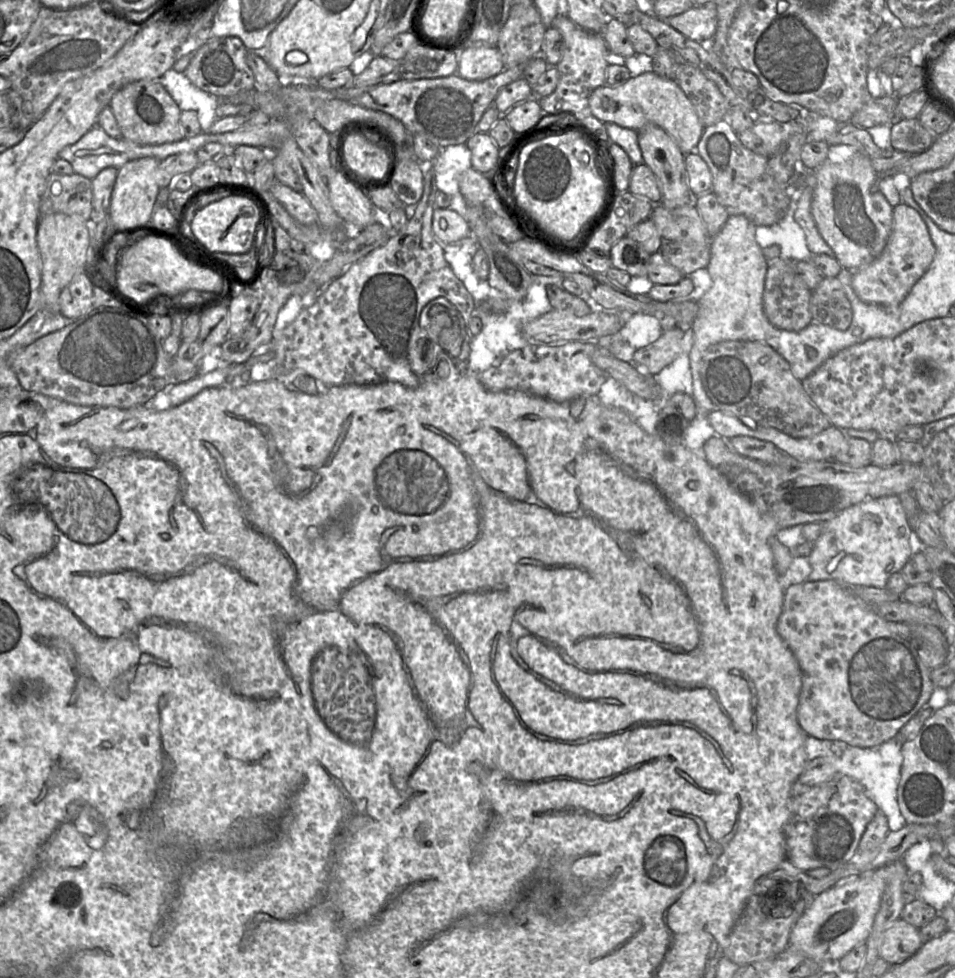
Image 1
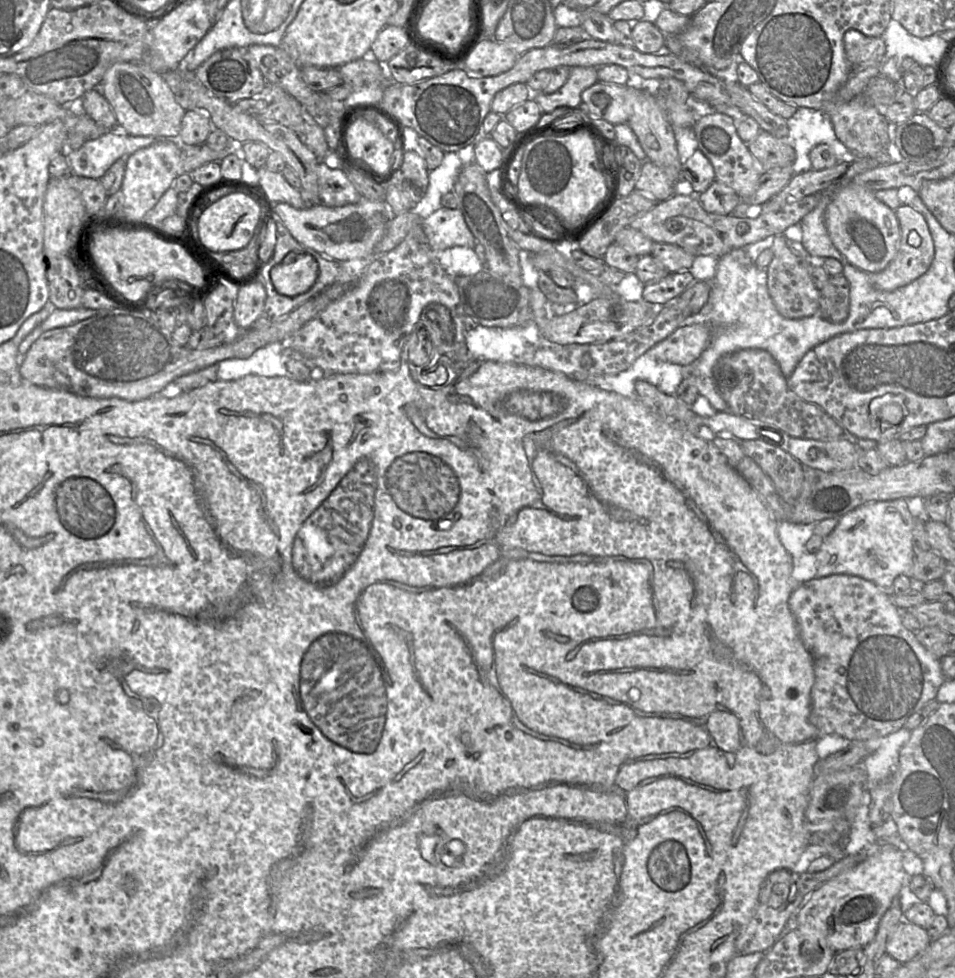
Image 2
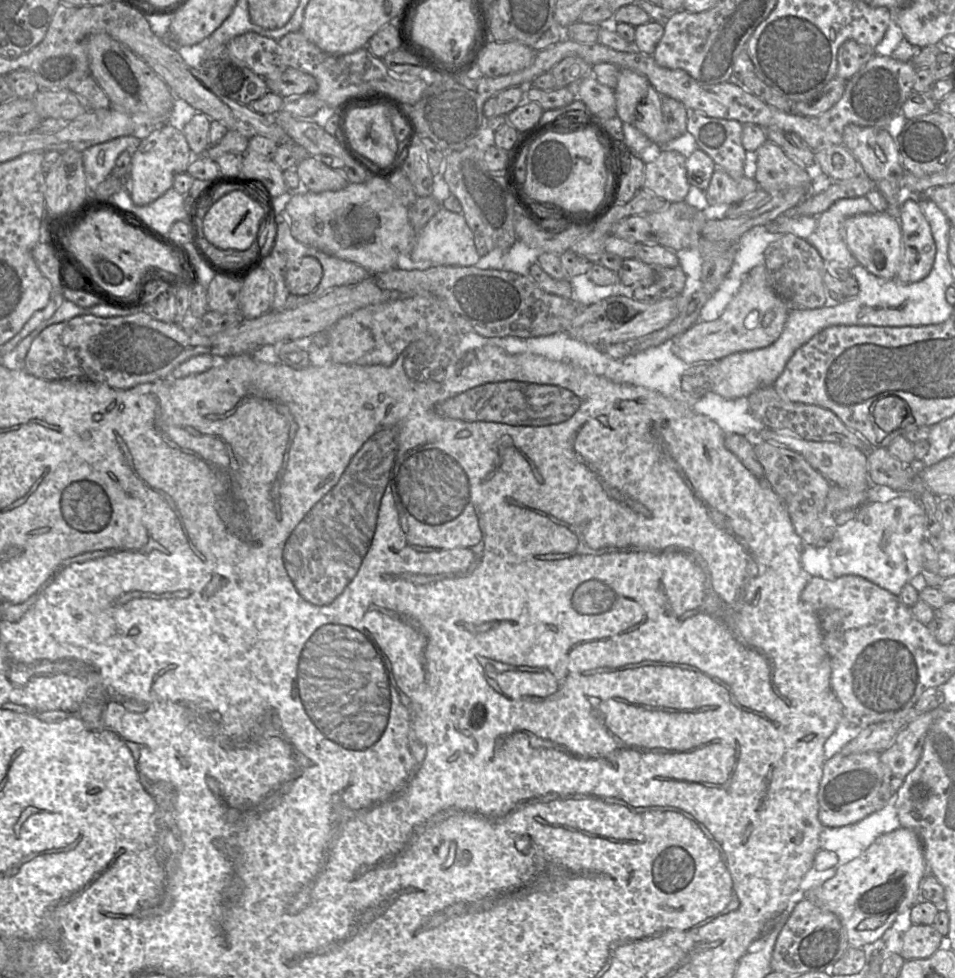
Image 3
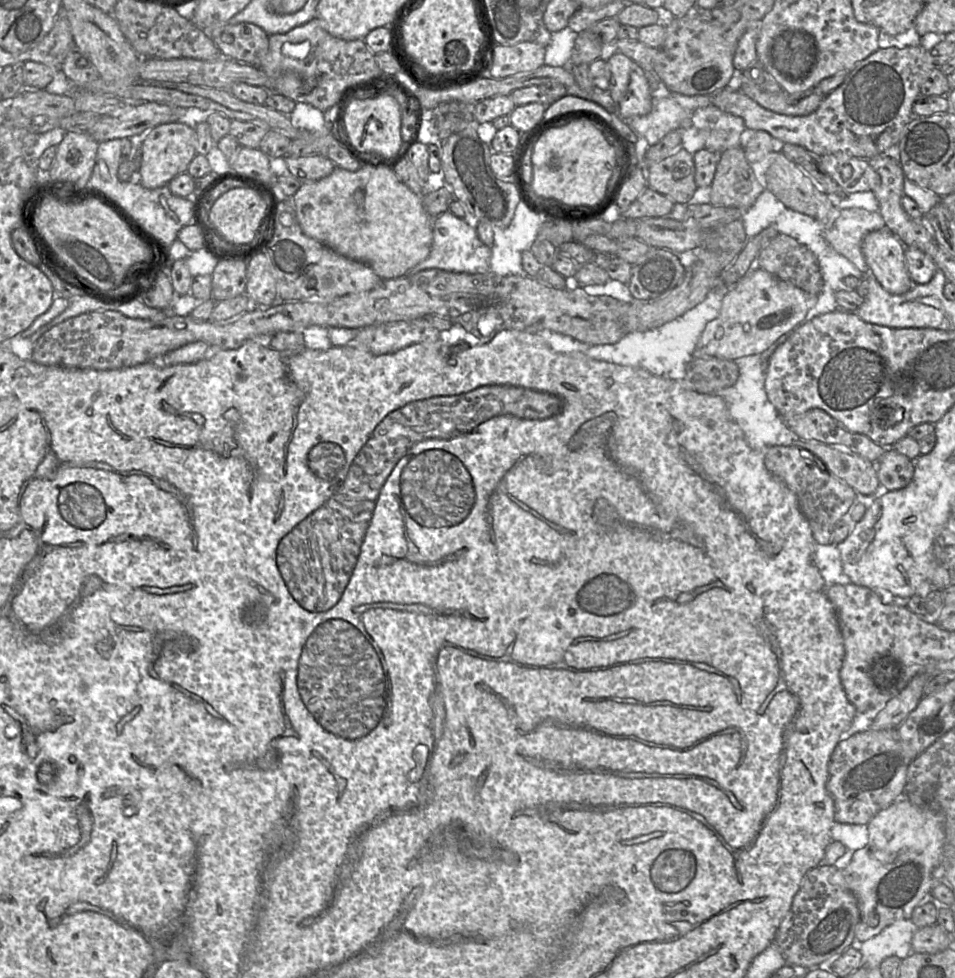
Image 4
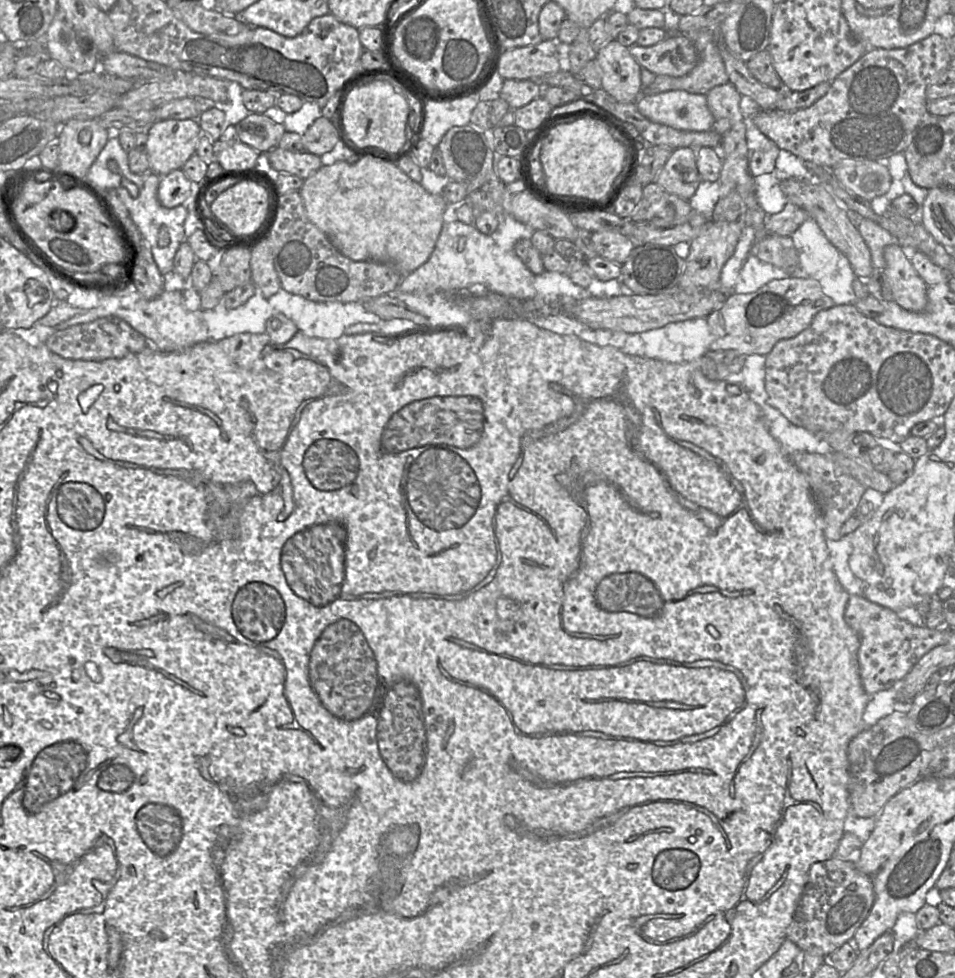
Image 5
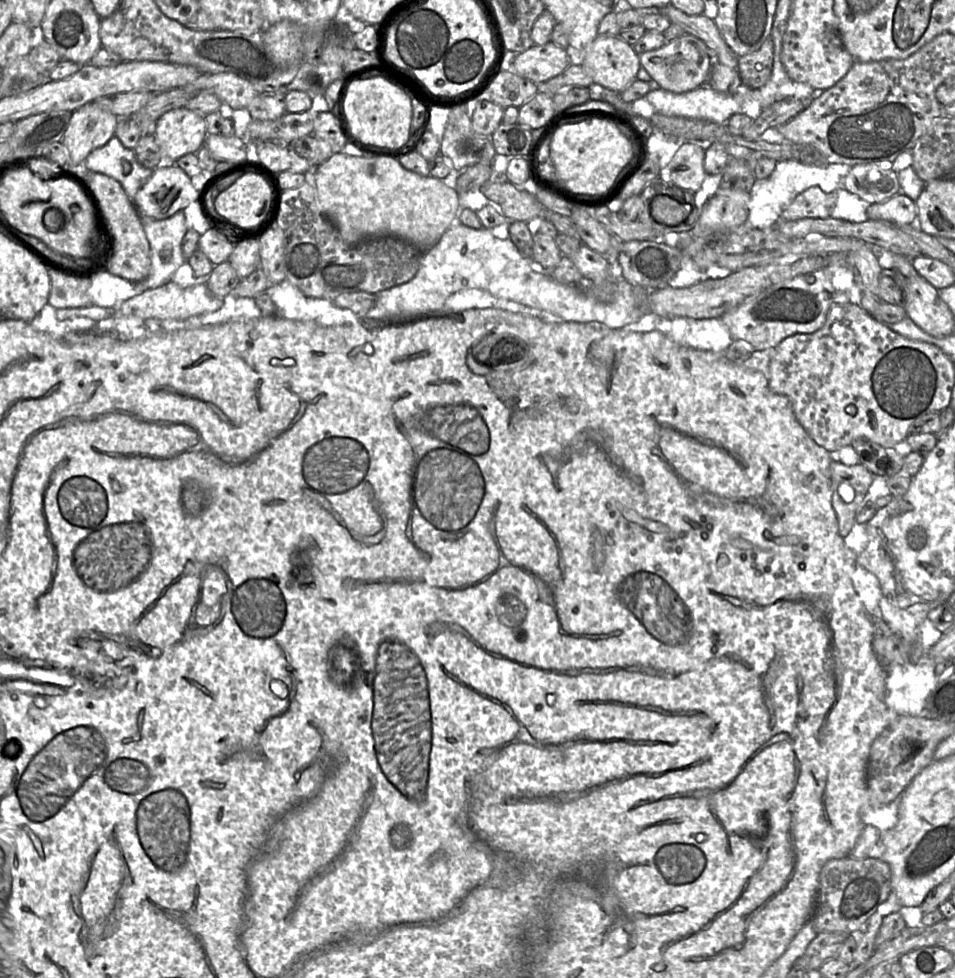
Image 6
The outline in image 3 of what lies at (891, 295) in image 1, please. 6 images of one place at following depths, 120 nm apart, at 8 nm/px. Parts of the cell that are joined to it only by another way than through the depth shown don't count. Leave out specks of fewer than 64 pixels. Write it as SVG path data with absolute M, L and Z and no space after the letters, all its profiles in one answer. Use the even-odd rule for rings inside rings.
M913 199L901 204L898 220L902 231L902 255L895 279L903 283L919 282L929 275L936 257L929 222Z

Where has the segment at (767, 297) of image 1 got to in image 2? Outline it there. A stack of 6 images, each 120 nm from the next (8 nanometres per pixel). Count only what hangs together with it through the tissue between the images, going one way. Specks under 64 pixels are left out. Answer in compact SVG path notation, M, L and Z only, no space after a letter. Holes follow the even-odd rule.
M784 235L774 237L771 246L773 258L767 267L767 285L769 295L777 311L785 318L797 319L817 314L820 306L820 290L810 277L810 266L813 258L804 248L802 242L797 242Z

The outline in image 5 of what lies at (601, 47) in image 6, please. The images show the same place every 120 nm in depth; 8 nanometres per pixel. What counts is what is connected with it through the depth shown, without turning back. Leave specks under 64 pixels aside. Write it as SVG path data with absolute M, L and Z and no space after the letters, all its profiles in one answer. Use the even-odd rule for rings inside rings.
M611 40L596 53L595 59L600 66L602 89L619 102L636 103L642 95L642 66L631 55L629 48L618 40Z

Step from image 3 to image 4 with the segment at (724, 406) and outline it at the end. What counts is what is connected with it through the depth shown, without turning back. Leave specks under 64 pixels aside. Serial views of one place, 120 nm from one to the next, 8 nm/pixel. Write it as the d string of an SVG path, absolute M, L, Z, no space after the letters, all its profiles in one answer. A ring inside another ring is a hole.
M753 354L737 358L734 360L739 367L739 377L731 386L721 391L721 393L711 393L721 395L729 409L732 419L740 426L744 436L752 449L764 451L770 446L791 446L796 441L801 440L799 436L793 432L785 423L783 416L777 411L776 407L769 401L765 390L765 379L767 374L768 362L762 355Z

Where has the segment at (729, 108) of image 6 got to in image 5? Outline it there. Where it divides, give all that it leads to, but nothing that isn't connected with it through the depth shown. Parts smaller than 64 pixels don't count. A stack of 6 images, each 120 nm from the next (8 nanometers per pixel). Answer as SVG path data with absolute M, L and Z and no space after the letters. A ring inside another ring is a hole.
M671 90L655 95L641 95L636 107L650 121L677 130L708 131L714 124L705 94Z

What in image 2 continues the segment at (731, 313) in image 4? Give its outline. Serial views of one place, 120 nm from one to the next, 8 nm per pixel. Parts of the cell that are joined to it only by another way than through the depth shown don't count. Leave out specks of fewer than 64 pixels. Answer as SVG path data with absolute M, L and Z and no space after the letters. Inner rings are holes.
M707 324L680 326L645 353L663 362L689 366L700 357L710 340Z

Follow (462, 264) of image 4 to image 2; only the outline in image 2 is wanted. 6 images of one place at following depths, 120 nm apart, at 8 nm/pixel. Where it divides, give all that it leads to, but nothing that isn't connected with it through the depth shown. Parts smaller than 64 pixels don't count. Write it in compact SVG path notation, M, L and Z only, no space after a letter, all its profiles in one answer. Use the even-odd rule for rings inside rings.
M458 208L438 209L422 220L422 228L433 250L445 250L454 246L474 249L476 245L476 239Z

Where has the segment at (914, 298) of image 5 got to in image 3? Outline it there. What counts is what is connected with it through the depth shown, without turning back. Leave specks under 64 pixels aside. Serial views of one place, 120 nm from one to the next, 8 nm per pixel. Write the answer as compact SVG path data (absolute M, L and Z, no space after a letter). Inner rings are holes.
M884 212L852 216L845 222L844 239L858 264L878 277L896 278L902 255L902 231L897 217Z

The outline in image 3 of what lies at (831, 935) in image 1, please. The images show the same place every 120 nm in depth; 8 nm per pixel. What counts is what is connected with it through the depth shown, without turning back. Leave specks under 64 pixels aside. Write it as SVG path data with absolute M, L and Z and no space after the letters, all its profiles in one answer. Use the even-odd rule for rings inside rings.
M899 827L877 837L860 856L836 868L834 875L816 889L816 903L839 918L850 947L862 948L881 938L901 912L912 908L918 901L924 901L919 899L919 883L927 874L929 872L918 836L908 828Z

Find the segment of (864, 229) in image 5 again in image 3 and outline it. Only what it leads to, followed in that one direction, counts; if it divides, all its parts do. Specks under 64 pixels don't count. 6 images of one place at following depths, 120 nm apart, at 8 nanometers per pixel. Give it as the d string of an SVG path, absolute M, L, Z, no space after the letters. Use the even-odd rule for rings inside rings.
M863 197L839 199L817 217L817 226L806 241L816 248L826 262L836 261L851 269L858 264L844 239L844 225L848 218L871 214L877 210Z

